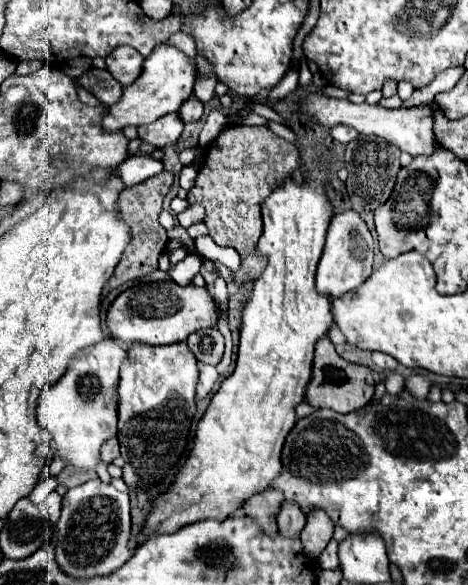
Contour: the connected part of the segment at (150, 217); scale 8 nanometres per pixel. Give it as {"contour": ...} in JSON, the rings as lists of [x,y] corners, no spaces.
{"contour":[[[162,170],[154,178],[148,178],[146,182],[140,182],[132,188],[126,188],[122,192],[122,198],[118,198],[118,210],[122,210],[122,222],[126,222],[130,226],[130,246],[126,246],[126,254],[122,254],[122,258],[114,270],[114,276],[106,284],[106,292],[118,288],[120,284],[124,284],[128,280],[138,280],[158,268],[158,258],[168,246],[168,234],[160,226],[158,214],[162,212],[162,200],[166,196],[168,188],[172,186],[172,180],[174,180],[174,174],[168,170]]]}

